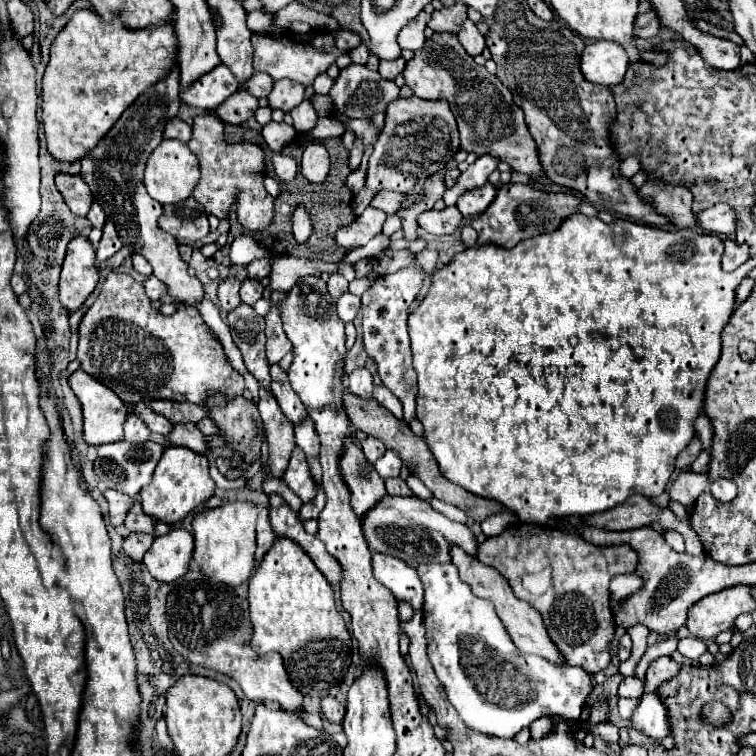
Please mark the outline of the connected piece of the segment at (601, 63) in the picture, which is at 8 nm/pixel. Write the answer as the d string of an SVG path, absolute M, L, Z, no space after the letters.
M592 42L584 48L580 68L586 80L600 86L614 86L622 82L630 60L626 50L614 42Z

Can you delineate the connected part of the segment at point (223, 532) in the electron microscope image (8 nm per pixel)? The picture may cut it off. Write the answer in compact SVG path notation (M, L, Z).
M226 502L218 508L206 508L194 514L192 528L194 528L194 562L200 564L202 572L218 582L228 586L240 586L248 582L250 574L254 572L254 548L256 548L256 518L258 508L252 502Z

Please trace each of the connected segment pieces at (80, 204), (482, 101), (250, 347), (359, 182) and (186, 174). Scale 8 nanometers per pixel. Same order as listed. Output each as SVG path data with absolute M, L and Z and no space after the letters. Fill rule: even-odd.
M56 174L54 180L70 212L76 216L86 216L94 198L90 196L90 188L84 184L84 180L80 176L70 176L70 174Z
M434 32L406 64L404 80L414 96L424 100L446 100L450 104L458 122L462 150L474 152L476 156L490 154L498 162L506 162L512 170L528 176L546 176L538 160L538 144L528 132L522 108L514 104L510 88L484 66L476 64L462 48L456 34Z
M240 304L228 314L228 326L236 346L242 352L248 372L258 380L258 384L270 392L270 374L266 358L266 318L258 316L254 308Z
M373 146L367 147L364 150L362 163L360 164L358 170L350 174L346 179L346 185L354 194L357 194L366 183L367 170L368 170L368 160L373 152Z
M162 140L162 144L150 154L146 172L144 172L144 186L148 194L160 204L178 204L186 200L194 186L200 180L200 166L190 148L178 140Z

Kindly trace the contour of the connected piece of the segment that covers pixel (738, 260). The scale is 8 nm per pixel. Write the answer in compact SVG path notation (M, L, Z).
M726 240L724 246L726 246L724 256L722 256L722 270L724 272L736 270L740 264L744 264L750 258L750 248L746 244L736 244L734 240Z

